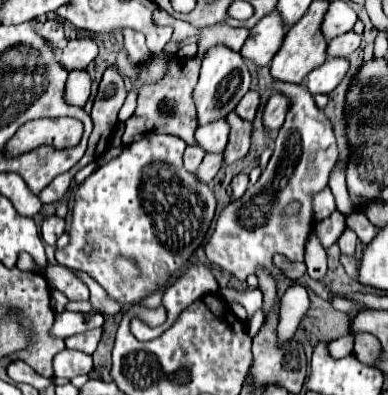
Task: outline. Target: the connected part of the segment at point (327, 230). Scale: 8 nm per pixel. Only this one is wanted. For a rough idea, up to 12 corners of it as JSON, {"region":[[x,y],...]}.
{"region":[[334,211],[316,225],[318,239],[328,249],[344,231],[344,215]]}

